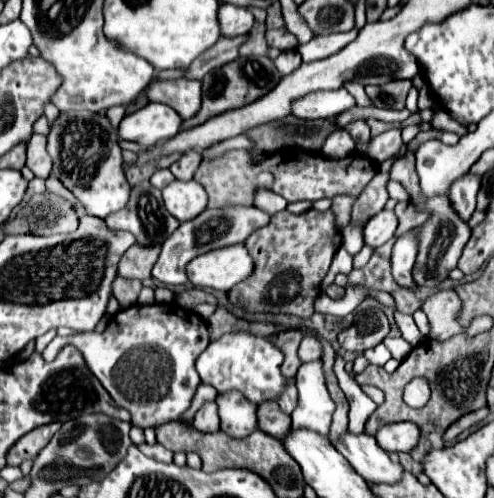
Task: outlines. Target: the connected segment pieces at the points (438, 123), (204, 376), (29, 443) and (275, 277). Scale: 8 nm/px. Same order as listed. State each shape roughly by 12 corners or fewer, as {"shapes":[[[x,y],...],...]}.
{"shapes":[[[443,108],[435,110],[431,126],[465,136],[467,128],[447,118]],[[223,334],[195,362],[203,384],[253,404],[279,400],[283,352]],[[61,424],[39,426],[7,452],[7,464],[33,460]],[[283,210],[245,246],[249,312],[309,318],[341,246],[331,210]]]}

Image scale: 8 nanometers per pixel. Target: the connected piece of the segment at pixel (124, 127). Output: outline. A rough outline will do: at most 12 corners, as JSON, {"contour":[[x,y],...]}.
{"contour":[[167,104],[127,114],[119,136],[155,146],[175,136],[183,118]]}

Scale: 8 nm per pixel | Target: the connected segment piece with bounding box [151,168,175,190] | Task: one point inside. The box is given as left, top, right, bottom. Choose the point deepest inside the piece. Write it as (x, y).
(161, 177)

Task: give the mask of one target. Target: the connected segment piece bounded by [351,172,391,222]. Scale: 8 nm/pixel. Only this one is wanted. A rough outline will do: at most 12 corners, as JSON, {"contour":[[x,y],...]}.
{"contour":[[379,172],[359,194],[351,218],[361,222],[389,200],[389,172]]}

